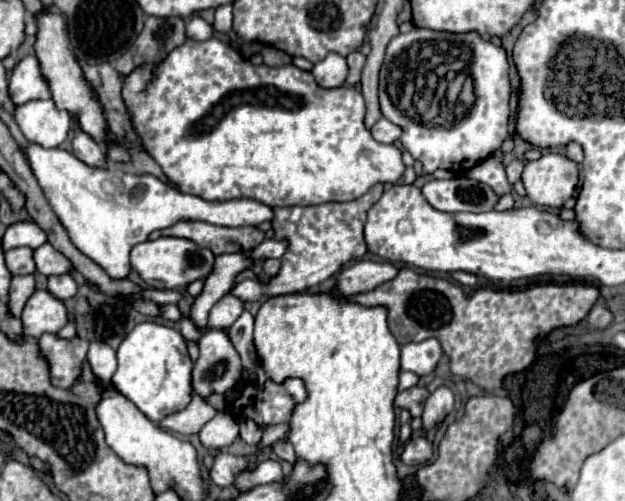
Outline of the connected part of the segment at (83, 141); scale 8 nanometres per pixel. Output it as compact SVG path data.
M72 123L72 127L74 127L74 141L72 141L72 145L74 145L74 155L80 159L80 161L84 161L86 165L90 165L90 167L100 167L100 169L106 169L106 149L102 147L102 145L98 145L90 135L86 135L86 133L82 133L78 127L76 127L76 123Z

